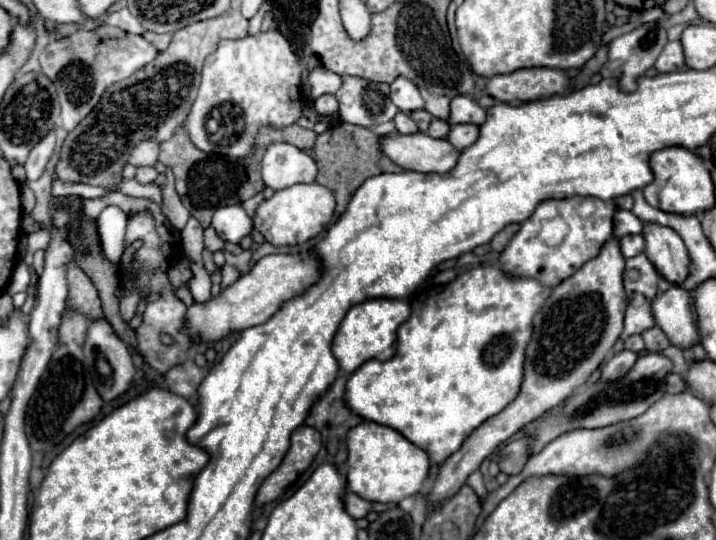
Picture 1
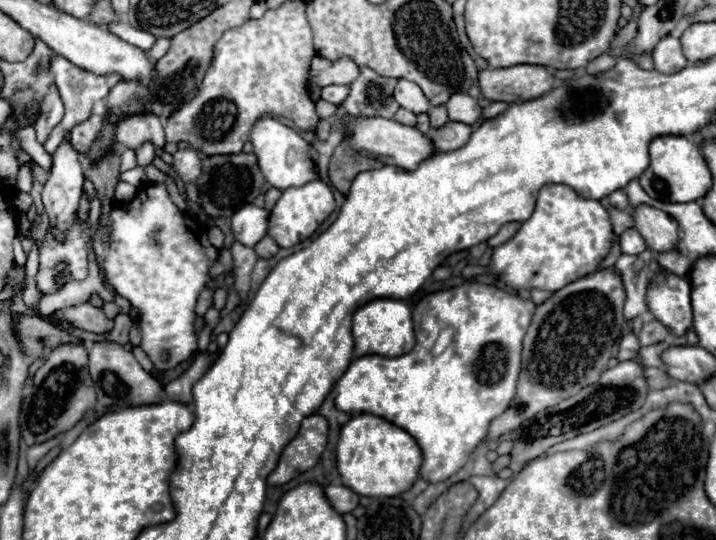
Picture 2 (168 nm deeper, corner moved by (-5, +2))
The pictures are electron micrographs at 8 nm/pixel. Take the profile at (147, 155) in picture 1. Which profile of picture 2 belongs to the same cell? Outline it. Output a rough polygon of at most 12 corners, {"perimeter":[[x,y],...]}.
{"perimeter":[[151,112],[113,124],[117,142],[165,146],[161,118]]}

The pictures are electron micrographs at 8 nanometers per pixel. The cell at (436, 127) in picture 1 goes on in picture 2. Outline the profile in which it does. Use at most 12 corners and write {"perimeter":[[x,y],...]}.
{"perimeter":[[431,106],[431,128],[449,120],[445,106]]}

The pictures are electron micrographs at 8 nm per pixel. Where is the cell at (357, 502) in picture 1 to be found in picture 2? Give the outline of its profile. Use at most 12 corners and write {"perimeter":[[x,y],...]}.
{"perimeter":[[323,488],[325,498],[339,514],[351,512],[359,496],[351,488]]}

